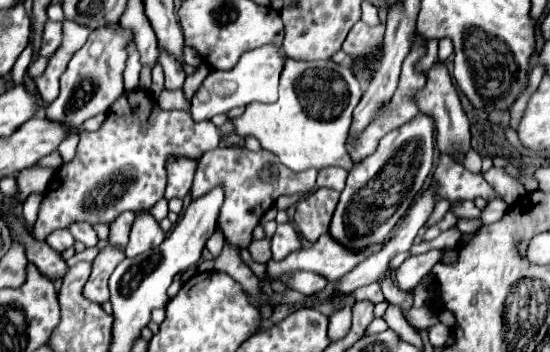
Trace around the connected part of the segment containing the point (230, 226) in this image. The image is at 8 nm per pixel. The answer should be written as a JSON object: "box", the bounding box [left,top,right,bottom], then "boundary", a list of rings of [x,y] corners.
{"box":[192,147,316,249],"boundary":[[[216,147],[204,153],[198,161],[194,183],[192,183],[192,197],[200,197],[200,193],[208,193],[212,185],[224,185],[226,199],[218,217],[218,223],[226,235],[230,245],[248,249],[252,243],[252,231],[258,225],[260,217],[276,203],[280,195],[306,195],[316,185],[316,169],[308,169],[304,173],[294,173],[276,161],[274,153],[264,149],[248,151],[248,149],[228,149]]]}

